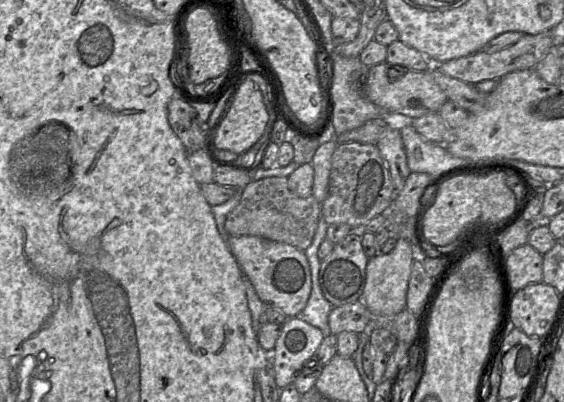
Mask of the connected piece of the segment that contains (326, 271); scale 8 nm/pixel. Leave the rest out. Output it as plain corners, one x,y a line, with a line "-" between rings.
352,231
341,242
334,244
331,253
320,261
318,282
324,297
333,307
362,300
369,258
361,244
361,232

